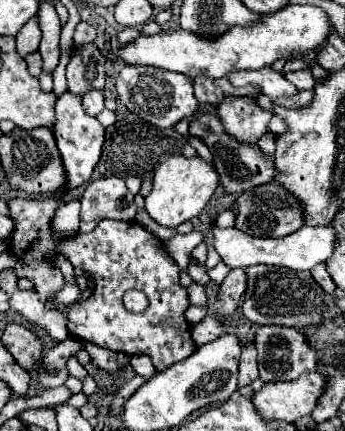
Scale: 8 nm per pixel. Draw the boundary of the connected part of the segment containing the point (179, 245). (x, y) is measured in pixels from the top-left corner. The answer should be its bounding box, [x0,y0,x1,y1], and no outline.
[164,231,202,287]

